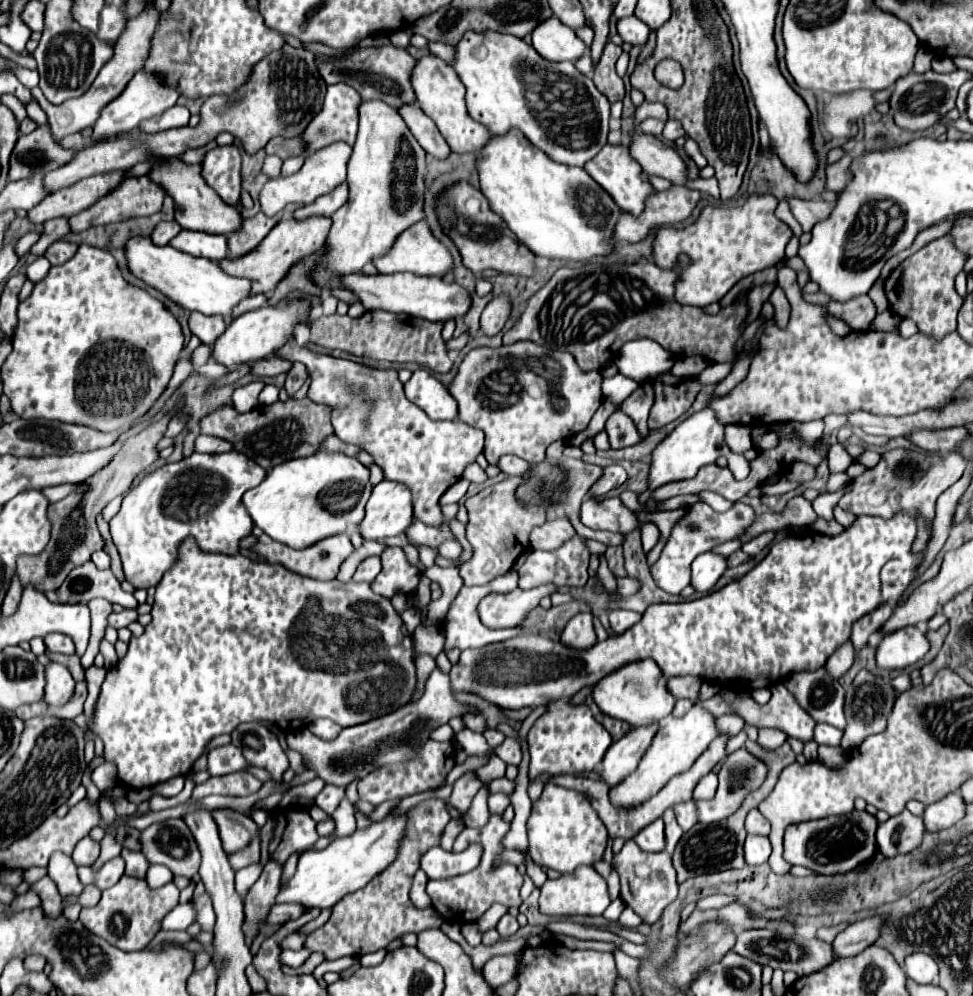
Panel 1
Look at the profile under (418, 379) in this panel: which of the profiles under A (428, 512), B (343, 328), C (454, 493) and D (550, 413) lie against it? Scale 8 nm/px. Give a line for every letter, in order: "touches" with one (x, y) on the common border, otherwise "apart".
A: touches (421, 408)
B: touches (426, 368)
C: apart
D: touches (454, 399)

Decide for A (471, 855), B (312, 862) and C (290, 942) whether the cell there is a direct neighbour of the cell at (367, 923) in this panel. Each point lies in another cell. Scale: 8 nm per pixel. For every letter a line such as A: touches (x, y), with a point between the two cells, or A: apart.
A: touches (425, 852)
B: touches (377, 871)
C: touches (304, 940)

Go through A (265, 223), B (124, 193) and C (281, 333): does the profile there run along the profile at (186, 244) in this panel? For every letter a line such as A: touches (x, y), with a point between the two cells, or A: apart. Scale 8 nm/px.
A: touches (227, 246)
B: apart
C: apart

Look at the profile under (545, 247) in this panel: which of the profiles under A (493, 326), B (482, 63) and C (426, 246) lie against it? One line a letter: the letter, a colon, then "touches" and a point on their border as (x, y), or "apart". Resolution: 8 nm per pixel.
A: apart
B: touches (538, 148)
C: apart

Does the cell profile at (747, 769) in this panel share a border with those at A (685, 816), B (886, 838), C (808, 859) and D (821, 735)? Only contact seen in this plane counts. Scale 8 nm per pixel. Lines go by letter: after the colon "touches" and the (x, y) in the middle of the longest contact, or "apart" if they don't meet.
A: touches (696, 811)
B: apart
C: apart
D: apart

